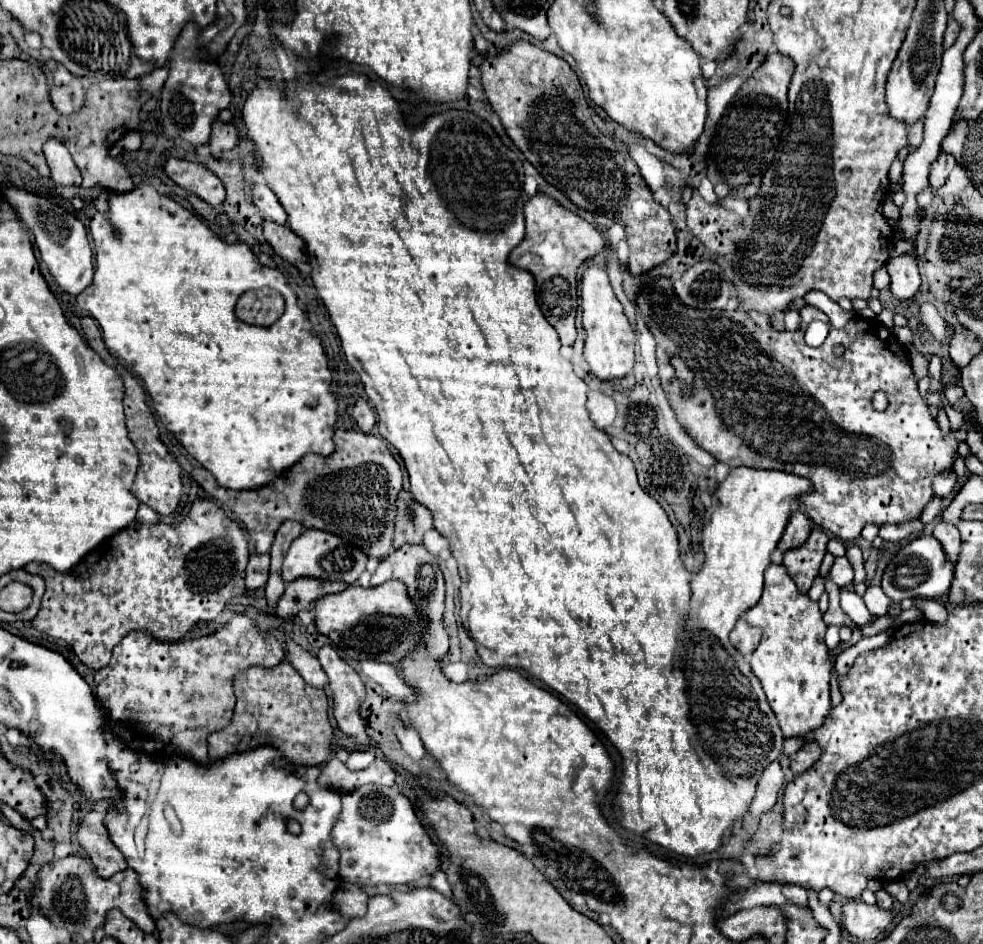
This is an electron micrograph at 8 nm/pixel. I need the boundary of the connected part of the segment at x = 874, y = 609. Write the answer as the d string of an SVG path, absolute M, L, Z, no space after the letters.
M869 585L865 595L863 595L863 601L867 605L867 609L873 613L873 615L885 615L887 609L889 609L889 597L883 593L881 587L873 587Z

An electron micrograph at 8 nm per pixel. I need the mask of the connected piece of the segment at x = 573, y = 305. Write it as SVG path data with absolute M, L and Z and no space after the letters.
M537 193L525 203L525 239L517 245L511 255L509 263L513 267L525 269L535 277L535 291L541 313L545 319L557 329L559 339L563 345L573 345L577 339L575 329L575 309L577 309L577 269L587 257L597 255L603 251L603 237L601 233L581 219L579 215L563 209L551 197Z

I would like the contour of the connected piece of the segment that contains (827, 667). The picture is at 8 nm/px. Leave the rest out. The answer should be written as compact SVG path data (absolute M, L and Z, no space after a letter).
M769 565L765 571L765 589L759 603L745 615L753 627L763 631L763 639L751 655L751 669L763 685L767 701L777 715L785 737L807 737L823 725L831 711L831 657L825 645L825 621L817 603L799 595L795 583L783 565Z

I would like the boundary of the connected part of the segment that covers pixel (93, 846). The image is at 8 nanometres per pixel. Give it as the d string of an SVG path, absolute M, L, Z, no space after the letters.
M97 801L93 811L83 819L83 823L77 831L77 839L79 839L81 847L85 849L87 857L91 859L99 877L111 877L113 873L127 869L125 857L111 843L107 829L103 825L103 817L109 807L111 807L111 801Z

